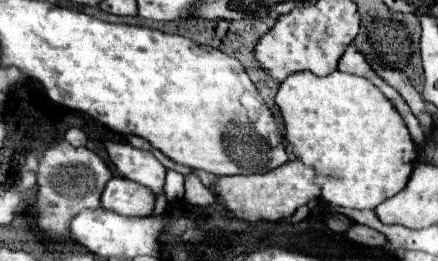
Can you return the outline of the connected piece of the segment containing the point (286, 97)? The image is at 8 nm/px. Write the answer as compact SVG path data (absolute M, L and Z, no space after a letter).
M294 72L280 84L276 104L284 118L286 142L294 148L294 154L306 166L312 166L316 170L318 174L316 182L322 188L320 196L328 204L358 210L376 208L390 196L396 196L406 186L412 166L416 162L416 146L400 114L372 82L342 72L332 72L330 76L314 76L312 72Z

